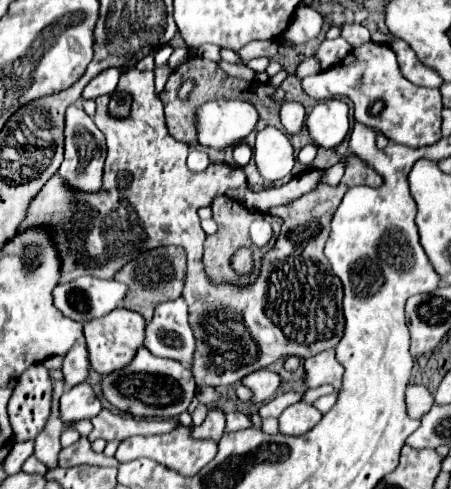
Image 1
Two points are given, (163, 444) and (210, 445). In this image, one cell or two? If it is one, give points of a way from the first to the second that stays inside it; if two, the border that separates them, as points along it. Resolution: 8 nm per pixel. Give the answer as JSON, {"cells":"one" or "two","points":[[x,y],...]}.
{"cells":"one","points":[[186,444]]}

